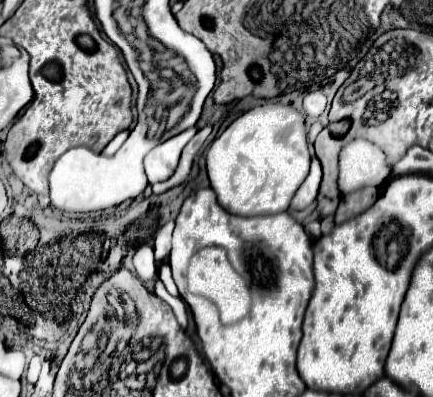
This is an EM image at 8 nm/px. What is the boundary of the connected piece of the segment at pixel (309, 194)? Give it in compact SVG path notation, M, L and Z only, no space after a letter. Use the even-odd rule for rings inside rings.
M314 156L314 158L312 158L312 166L310 166L310 174L308 174L308 178L302 182L302 186L298 188L298 192L294 194L290 208L292 208L292 210L302 210L302 208L306 208L308 204L312 204L312 202L316 200L316 196L318 196L320 180L322 180L322 166L320 166L320 160Z

